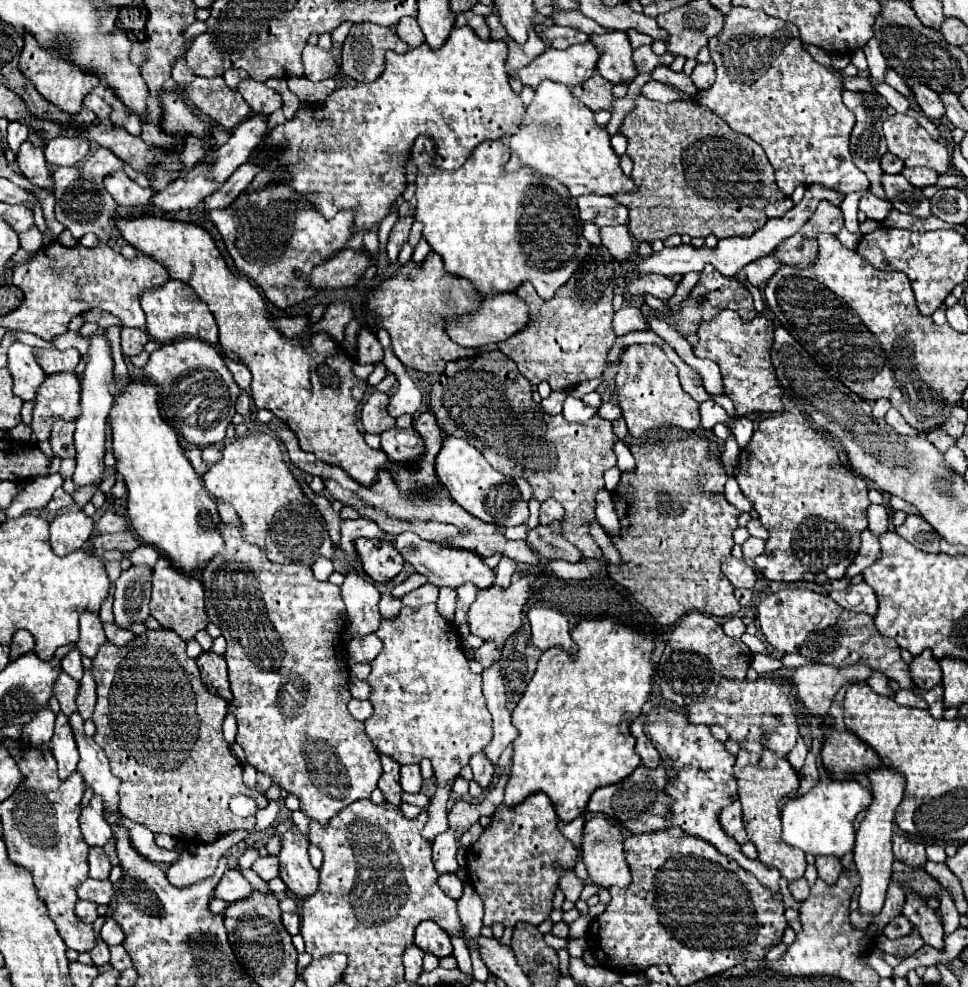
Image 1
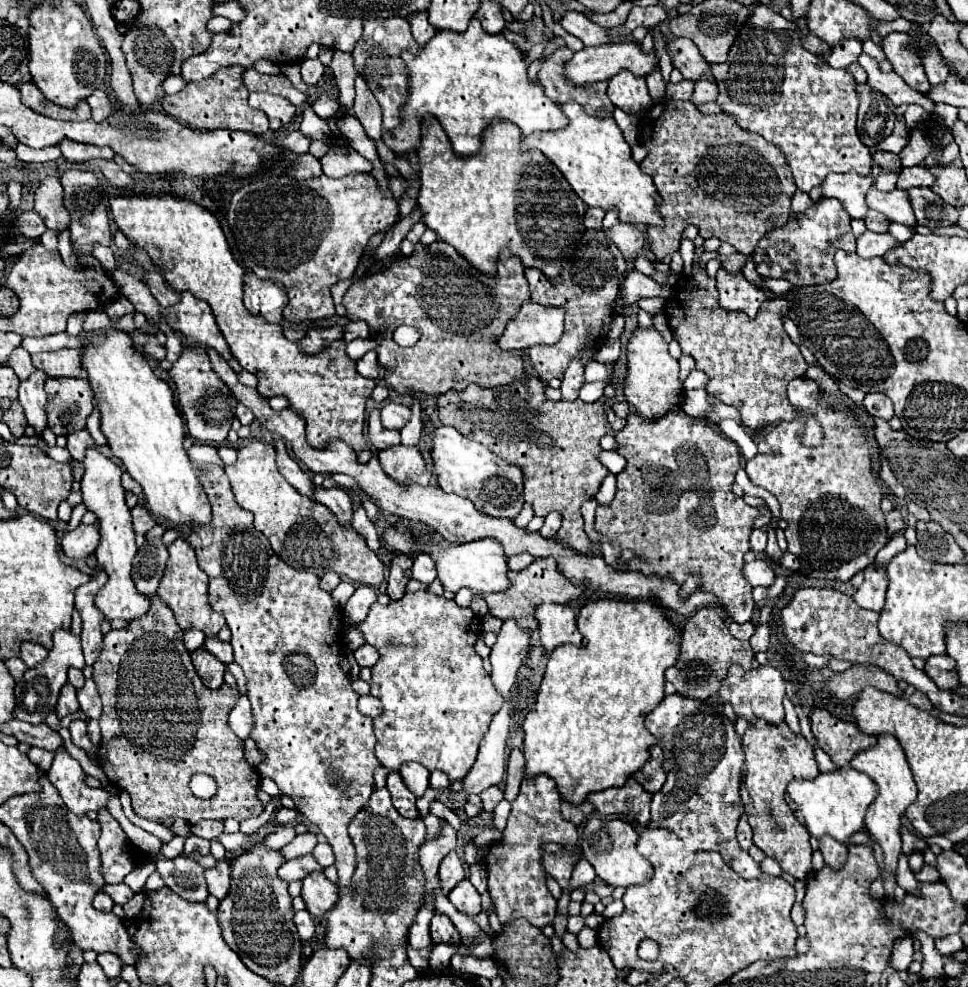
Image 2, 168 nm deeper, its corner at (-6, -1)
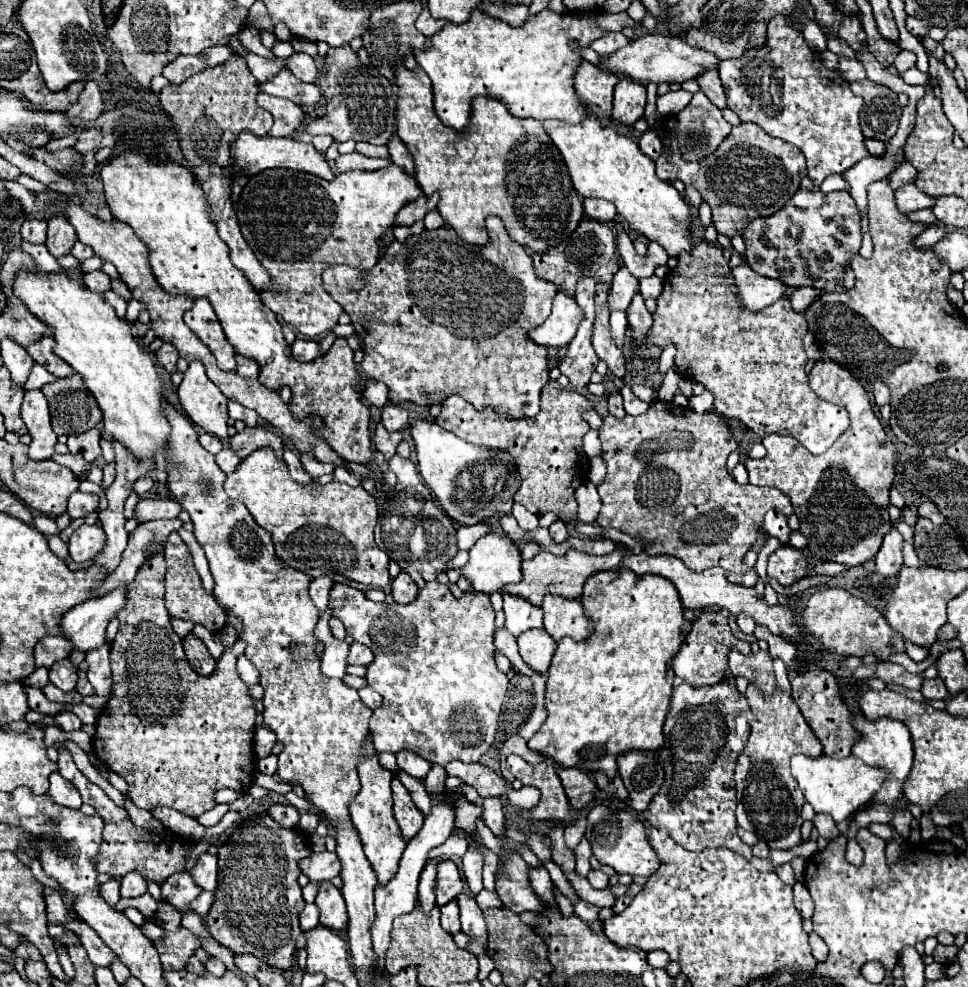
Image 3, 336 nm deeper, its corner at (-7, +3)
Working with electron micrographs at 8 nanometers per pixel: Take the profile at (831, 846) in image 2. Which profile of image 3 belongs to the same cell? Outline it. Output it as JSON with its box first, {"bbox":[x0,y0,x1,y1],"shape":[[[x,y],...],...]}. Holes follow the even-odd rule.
{"bbox":[813,815,839,841],"shape":[[[815,815],[813,823],[815,823],[819,835],[825,837],[827,841],[833,841],[833,839],[839,837],[839,829],[837,829],[837,825],[833,823],[833,819],[829,815]]]}

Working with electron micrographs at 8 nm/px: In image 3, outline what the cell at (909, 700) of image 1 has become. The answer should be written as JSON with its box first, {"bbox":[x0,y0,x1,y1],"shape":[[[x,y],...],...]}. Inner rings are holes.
{"bbox":[921,677,949,699],"shape":[[[939,677],[937,679],[925,679],[921,693],[923,693],[925,699],[945,699],[949,695],[945,683]]]}

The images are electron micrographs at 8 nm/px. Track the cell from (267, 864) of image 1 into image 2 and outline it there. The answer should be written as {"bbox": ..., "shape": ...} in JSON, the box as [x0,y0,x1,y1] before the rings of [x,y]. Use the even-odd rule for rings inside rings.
{"bbox":[278,855,324,883],"shape":[[[302,855],[302,857],[286,861],[278,873],[280,873],[280,879],[292,883],[292,881],[300,881],[308,877],[314,871],[324,871],[324,867],[312,855]]]}

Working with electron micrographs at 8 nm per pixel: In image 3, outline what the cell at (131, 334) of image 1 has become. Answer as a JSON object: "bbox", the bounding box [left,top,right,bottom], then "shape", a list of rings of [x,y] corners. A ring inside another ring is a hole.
{"bbox":[155,341,177,373],"shape":[[[163,341],[163,345],[161,345],[161,349],[155,353],[157,355],[157,361],[171,373],[171,371],[175,371],[175,363],[177,363],[177,349],[169,343],[169,341]]]}

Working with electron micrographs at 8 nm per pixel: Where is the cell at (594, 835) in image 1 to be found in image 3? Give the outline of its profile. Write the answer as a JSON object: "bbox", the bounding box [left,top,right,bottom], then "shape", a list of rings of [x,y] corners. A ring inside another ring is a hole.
{"bbox":[585,805,659,877],"shape":[[[605,805],[593,807],[587,815],[585,837],[591,843],[591,849],[593,849],[593,855],[597,857],[597,861],[613,867],[617,875],[627,873],[627,875],[649,877],[659,867],[659,859],[657,859],[655,851],[651,849],[651,845],[647,843],[647,833],[645,833],[643,823],[627,809],[611,809]]]}

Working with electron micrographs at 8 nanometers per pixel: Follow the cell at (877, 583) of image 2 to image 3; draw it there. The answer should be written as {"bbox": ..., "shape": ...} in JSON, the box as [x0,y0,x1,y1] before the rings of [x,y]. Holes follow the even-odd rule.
{"bbox":[875,529,903,579],"shape":[[[891,529],[885,539],[883,545],[875,557],[877,563],[877,575],[881,579],[889,579],[895,577],[903,565],[903,555],[901,555],[901,547],[903,547],[903,535],[897,529]]]}

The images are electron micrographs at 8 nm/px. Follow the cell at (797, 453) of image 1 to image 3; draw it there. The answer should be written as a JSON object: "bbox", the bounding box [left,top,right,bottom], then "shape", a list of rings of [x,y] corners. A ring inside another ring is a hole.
{"bbox":[745,361,895,569],"shape":[[[817,361],[813,371],[809,373],[809,387],[815,391],[817,397],[837,403],[839,407],[845,407],[849,413],[849,427],[847,431],[823,453],[823,455],[811,455],[803,445],[799,445],[793,437],[789,435],[769,435],[763,439],[763,445],[767,449],[767,455],[763,459],[751,459],[747,457],[745,467],[749,473],[749,483],[751,485],[763,485],[763,487],[775,487],[787,495],[791,495],[793,511],[799,517],[799,531],[809,539],[809,553],[823,559],[823,561],[833,561],[841,563],[847,569],[863,565],[865,561],[873,559],[881,547],[881,541],[887,531],[893,529],[893,523],[889,519],[887,507],[889,507],[889,489],[895,479],[895,469],[893,469],[893,453],[895,447],[891,439],[887,437],[883,425],[875,417],[869,395],[861,387],[861,383],[843,367],[837,363],[827,361]]]}

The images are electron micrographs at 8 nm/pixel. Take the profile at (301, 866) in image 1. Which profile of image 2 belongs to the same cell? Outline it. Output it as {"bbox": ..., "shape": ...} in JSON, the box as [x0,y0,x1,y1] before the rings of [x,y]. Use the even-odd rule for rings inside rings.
{"bbox":[302,873,338,917],"shape":[[[324,873],[308,875],[302,881],[302,897],[312,917],[324,917],[338,903],[338,885],[330,883]]]}

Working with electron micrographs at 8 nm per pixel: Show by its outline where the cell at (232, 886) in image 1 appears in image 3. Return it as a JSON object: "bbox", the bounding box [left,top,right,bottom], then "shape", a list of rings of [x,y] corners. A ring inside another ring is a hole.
{"bbox":[191,853,217,891],"shape":[[[205,853],[199,857],[197,865],[191,869],[191,877],[205,891],[215,891],[217,887],[217,855]]]}

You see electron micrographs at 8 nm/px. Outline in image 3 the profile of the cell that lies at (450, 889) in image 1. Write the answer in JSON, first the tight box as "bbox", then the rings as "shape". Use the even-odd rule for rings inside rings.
{"bbox":[457,893,487,955],"shape":[[[467,893],[457,895],[457,903],[459,903],[459,919],[461,919],[461,925],[463,925],[463,931],[477,939],[477,943],[469,945],[469,951],[475,953],[475,955],[485,953],[485,949],[487,949],[487,929],[485,929],[485,921],[483,921],[483,913],[481,913],[479,905],[475,903],[473,895],[467,895]]]}

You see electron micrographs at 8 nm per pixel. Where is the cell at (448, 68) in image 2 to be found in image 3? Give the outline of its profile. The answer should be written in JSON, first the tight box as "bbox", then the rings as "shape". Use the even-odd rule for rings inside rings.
{"bbox":[415,9,605,131],"shape":[[[475,9],[471,19],[463,25],[447,23],[437,35],[431,37],[431,47],[421,51],[415,49],[415,59],[423,71],[429,73],[431,85],[433,85],[433,97],[435,97],[435,113],[439,119],[449,125],[455,131],[467,129],[467,123],[471,119],[471,103],[475,97],[493,97],[501,101],[511,115],[519,119],[555,119],[563,123],[581,123],[587,115],[585,107],[579,103],[575,89],[573,89],[573,73],[577,69],[577,63],[581,63],[581,55],[569,47],[569,39],[577,39],[581,45],[589,47],[593,39],[599,39],[605,31],[601,31],[595,21],[595,13],[565,13],[557,15],[549,9],[531,15],[523,27],[509,27],[501,19],[485,15],[481,9]]]}

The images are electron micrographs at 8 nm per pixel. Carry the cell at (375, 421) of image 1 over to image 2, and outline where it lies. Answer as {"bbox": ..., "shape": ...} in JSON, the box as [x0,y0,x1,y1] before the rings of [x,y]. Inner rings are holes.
{"bbox":[368,409,400,451],"shape":[[[374,409],[370,413],[370,421],[368,421],[368,439],[374,449],[384,451],[384,449],[390,449],[400,443],[400,433],[384,429],[384,425],[380,421],[380,411]]]}

